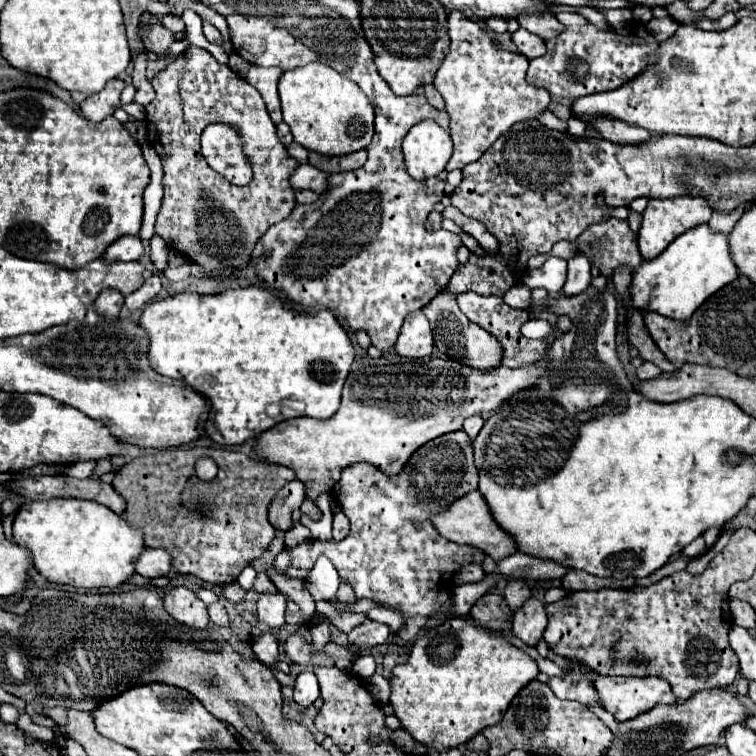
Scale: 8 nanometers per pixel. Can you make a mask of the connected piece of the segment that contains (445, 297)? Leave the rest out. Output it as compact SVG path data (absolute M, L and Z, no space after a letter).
M448 288L424 308L424 314L430 320L434 344L446 358L452 358L464 366L470 366L470 368L482 370L482 372L488 372L488 370L494 370L500 366L500 362L502 362L500 342L496 342L496 338L490 332L486 332L484 328L476 326L474 322L468 322L468 318L460 312L454 294L448 292Z

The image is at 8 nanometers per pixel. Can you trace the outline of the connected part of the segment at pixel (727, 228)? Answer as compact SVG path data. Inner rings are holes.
M734 210L732 214L716 214L714 212L712 218L710 218L710 222L708 222L708 226L710 226L712 232L730 234L732 228L734 228L734 224L740 220L740 216L742 216L742 210Z

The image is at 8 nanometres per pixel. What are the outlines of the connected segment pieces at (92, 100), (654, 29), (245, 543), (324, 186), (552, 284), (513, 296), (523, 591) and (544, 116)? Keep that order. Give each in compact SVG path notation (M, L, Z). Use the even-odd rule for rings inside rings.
M114 78L104 86L104 90L88 96L80 104L80 110L82 110L84 118L90 120L90 122L102 122L104 118L112 116L120 106L120 92L122 92L124 86L126 86L124 80Z
M652 18L648 24L646 24L648 32L658 40L658 42L664 42L668 40L670 36L674 36L674 32L680 28L680 24L672 18Z
M166 448L160 450L160 456L144 456L130 462L130 466L116 474L114 488L128 502L128 510L124 514L126 522L142 530L146 548L162 548L170 552L174 572L190 574L210 584L230 584L238 578L240 570L260 558L272 542L274 528L268 524L266 510L274 494L290 480L294 480L292 470L252 460L242 452L222 448ZM202 456L212 456L218 464L218 476L212 482L196 478L194 462Z
M302 164L290 178L292 186L296 190L312 190L318 196L324 194L328 190L328 174L310 166L310 164Z
M550 256L542 268L536 268L536 270L530 270L528 272L528 280L526 280L526 274L522 276L522 282L532 288L546 288L548 292L556 294L562 290L564 282L566 282L566 260L562 258L554 258Z
M526 285L514 286L512 290L503 296L504 302L512 308L528 309L532 302L532 290Z
M510 580L504 590L504 598L506 598L508 606L512 606L512 610L518 610L530 596L532 596L532 592L524 580Z
M544 110L540 116L538 116L538 122L540 124L544 124L546 128L552 128L552 130L562 130L562 132L566 132L566 122L562 122L562 120L558 120L550 110Z

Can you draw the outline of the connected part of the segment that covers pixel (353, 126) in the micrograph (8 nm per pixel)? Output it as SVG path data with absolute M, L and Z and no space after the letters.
M316 62L284 72L278 82L278 94L284 122L290 126L294 140L312 152L326 156L352 154L364 150L374 136L374 110L364 92L326 64Z

